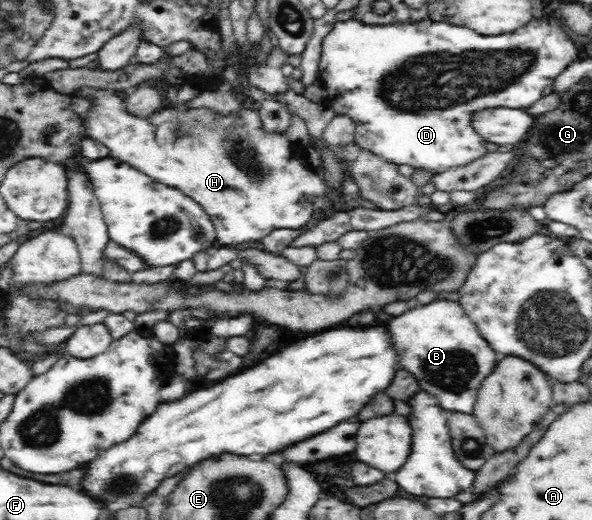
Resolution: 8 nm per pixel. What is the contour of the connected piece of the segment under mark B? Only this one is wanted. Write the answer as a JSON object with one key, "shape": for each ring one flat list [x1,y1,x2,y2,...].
{"shape":[[433,301,409,309,387,323,387,333,399,363,417,379,421,390,436,395,440,406,448,412,472,413,481,380,492,370,499,355,481,337,458,301]]}

